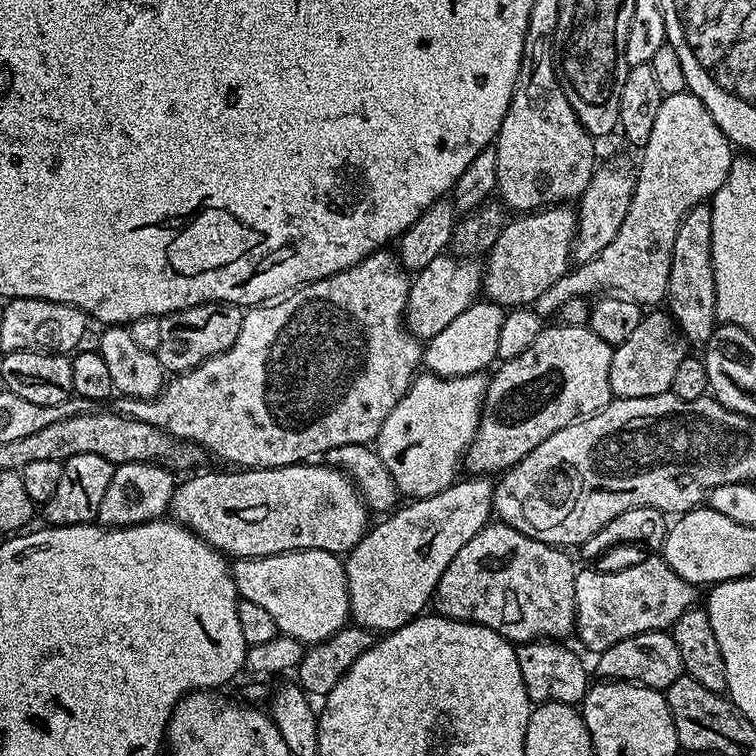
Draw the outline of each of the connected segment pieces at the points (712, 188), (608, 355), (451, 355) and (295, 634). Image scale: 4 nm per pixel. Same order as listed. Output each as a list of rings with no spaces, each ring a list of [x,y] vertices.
[[[685,90],[664,97],[664,101],[658,106],[650,142],[646,142],[639,156],[634,198],[630,202],[630,210],[626,210],[626,222],[622,222],[622,230],[614,234],[614,242],[610,242],[610,246],[606,246],[606,250],[599,252],[593,260],[573,267],[562,278],[558,278],[554,286],[538,294],[534,311],[541,318],[555,317],[560,308],[566,306],[566,302],[570,302],[570,298],[575,296],[592,298],[597,294],[611,294],[641,306],[659,305],[656,303],[659,300],[661,303],[667,297],[670,258],[674,254],[674,237],[678,234],[678,226],[694,205],[711,201],[722,182],[726,182],[726,174],[730,174],[734,159],[734,146],[726,138],[726,134],[718,130],[714,118],[710,118],[710,110],[702,106],[702,102],[693,92]]]
[[[563,322],[557,325],[557,328],[544,326],[528,349],[517,357],[503,361],[499,365],[501,368],[497,367],[491,373],[493,376],[488,380],[488,389],[484,395],[484,409],[480,411],[480,425],[464,453],[462,468],[465,473],[483,477],[492,474],[488,472],[503,474],[515,468],[519,460],[534,450],[534,446],[546,442],[550,434],[558,434],[558,430],[585,416],[593,416],[614,399],[610,388],[613,345],[602,342],[602,338],[598,338],[598,334],[594,334],[587,326],[579,328]]]
[[[471,304],[450,322],[450,326],[446,326],[446,330],[442,330],[442,334],[434,334],[434,338],[423,345],[423,367],[433,376],[474,376],[483,373],[483,368],[491,369],[492,360],[497,359],[505,315],[505,309],[499,304]]]
[[[300,548],[296,552],[283,552],[269,556],[246,556],[233,559],[230,564],[232,577],[236,583],[236,595],[241,600],[254,602],[254,606],[262,606],[262,610],[266,610],[266,614],[274,618],[277,629],[283,635],[301,640],[306,646],[330,638],[349,623],[350,598],[344,566],[345,561],[337,553],[317,548]]]

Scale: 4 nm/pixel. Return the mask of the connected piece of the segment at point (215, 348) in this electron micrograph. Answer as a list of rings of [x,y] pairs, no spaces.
[[[199,304],[186,310],[170,312],[160,317],[160,331],[156,357],[165,373],[179,374],[197,368],[202,362],[230,350],[234,346],[234,338],[238,338],[238,330],[242,330],[245,309],[239,304]]]

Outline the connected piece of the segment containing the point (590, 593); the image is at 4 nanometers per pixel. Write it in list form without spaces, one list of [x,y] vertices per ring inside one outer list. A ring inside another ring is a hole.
[[[648,554],[645,560],[620,568],[617,572],[599,572],[596,566],[584,566],[576,573],[574,602],[576,603],[575,635],[592,651],[605,652],[622,638],[643,632],[662,632],[671,629],[678,618],[697,603],[697,589],[686,582],[664,561],[663,555]]]

